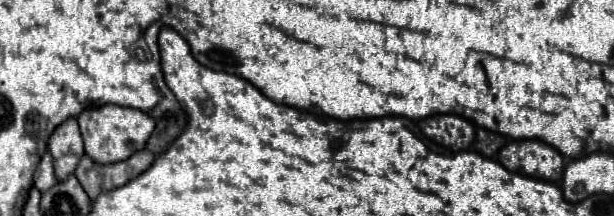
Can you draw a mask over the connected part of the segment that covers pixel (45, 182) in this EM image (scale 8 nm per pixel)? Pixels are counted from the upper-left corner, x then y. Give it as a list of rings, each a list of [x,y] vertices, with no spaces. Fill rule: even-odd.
[[[49,152],[43,156],[39,168],[35,170],[35,180],[33,180],[35,188],[39,188],[39,192],[47,192],[49,188],[53,188],[57,184],[55,180],[55,172],[53,172],[53,160],[49,156]]]

